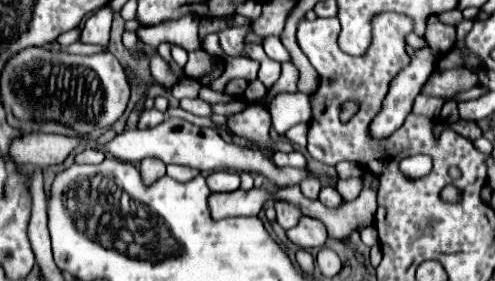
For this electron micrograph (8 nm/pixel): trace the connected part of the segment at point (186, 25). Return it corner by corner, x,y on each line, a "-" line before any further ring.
182,17
180,21
172,21
172,25
152,25
152,29
140,27
136,33
138,39
142,39
144,45
150,45
152,49
156,49
162,41
172,41
186,51
194,51
200,47
198,23
200,17

